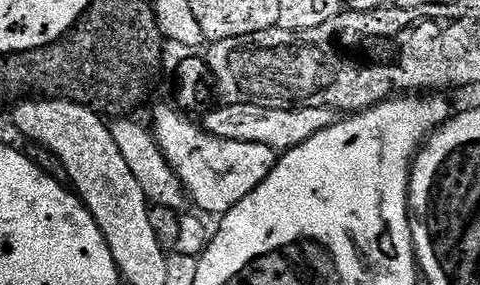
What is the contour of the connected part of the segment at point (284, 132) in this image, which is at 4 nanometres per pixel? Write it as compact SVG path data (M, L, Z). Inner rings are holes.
M219 104L202 115L201 125L213 136L221 140L241 140L245 144L265 144L276 152L286 152L294 146L305 144L317 132L334 126L337 121L336 111L322 106L321 108L261 108L257 104Z

